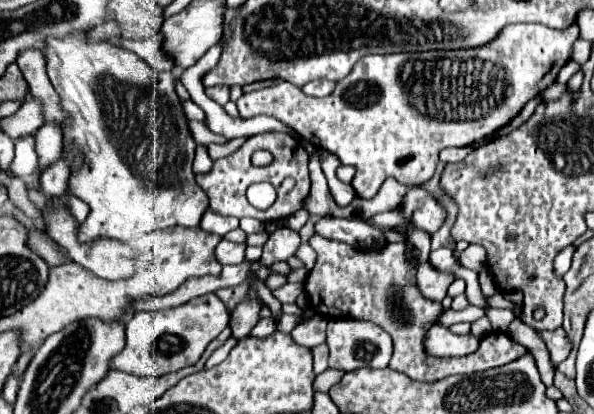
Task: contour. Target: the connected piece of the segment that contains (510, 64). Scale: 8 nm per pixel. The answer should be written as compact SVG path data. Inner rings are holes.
M512 24L508 26L494 42L482 46L482 48L470 48L470 50L454 50L454 52L418 52L418 54L386 54L386 56L364 56L356 66L354 70L350 72L350 76L346 76L344 80L340 80L336 84L336 90L326 96L326 98L312 98L312 96L306 96L302 94L300 88L296 88L294 84L290 82L280 82L280 84L274 84L270 88L262 88L262 90L256 90L256 92L248 92L248 94L242 94L240 100L236 102L238 110L240 110L240 116L242 118L252 118L252 116L258 116L258 114L268 114L268 116L274 116L278 120L282 120L284 124L288 124L294 132L298 132L304 140L312 142L314 146L318 148L324 148L332 154L338 154L340 162L342 164L352 164L356 166L356 176L352 180L352 188L356 192L356 196L360 198L374 198L376 192L380 190L380 186L384 184L386 178L396 178L400 184L422 184L426 180L432 178L434 170L436 170L436 164L438 164L438 154L444 150L444 148L462 148L462 146L470 146L490 134L494 134L496 130L504 128L510 120L514 120L520 110L538 94L542 94L548 86L552 86L558 78L558 72L562 70L562 32L558 30L552 30L552 28L546 28L542 24ZM554 70L554 80L546 80L546 76Z

